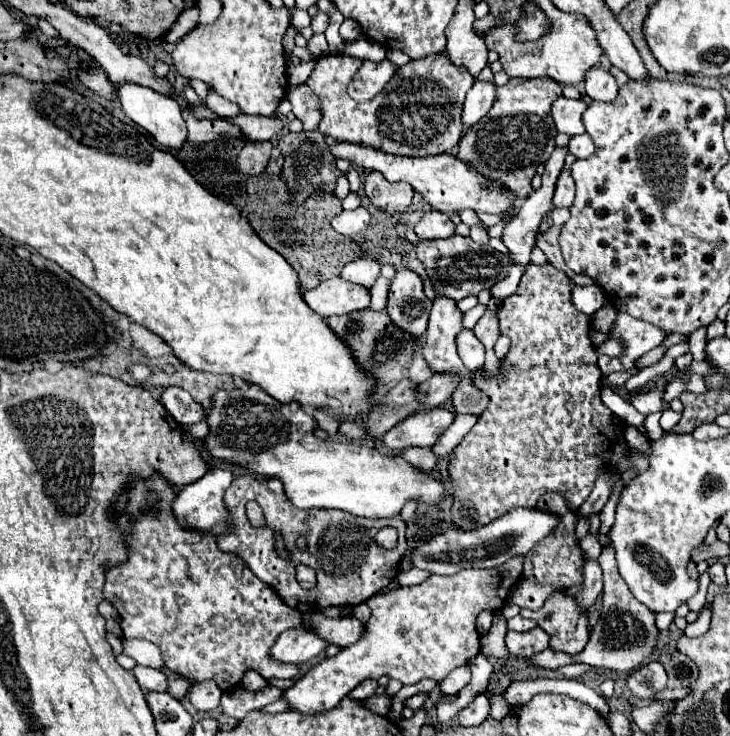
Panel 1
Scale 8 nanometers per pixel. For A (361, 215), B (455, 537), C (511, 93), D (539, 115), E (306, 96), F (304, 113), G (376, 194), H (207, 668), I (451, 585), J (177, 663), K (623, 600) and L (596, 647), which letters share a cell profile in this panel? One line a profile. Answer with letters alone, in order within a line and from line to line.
A
B
C D
E F
G
H J
I
K L

